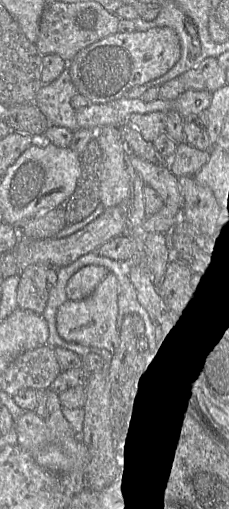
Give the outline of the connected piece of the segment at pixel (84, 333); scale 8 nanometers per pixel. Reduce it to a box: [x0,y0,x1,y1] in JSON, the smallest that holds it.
[56,272,120,350]

